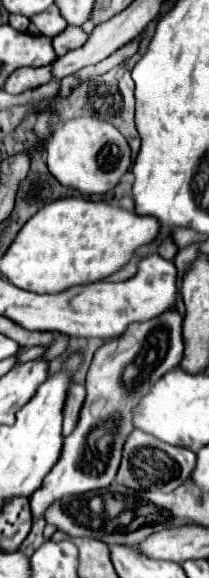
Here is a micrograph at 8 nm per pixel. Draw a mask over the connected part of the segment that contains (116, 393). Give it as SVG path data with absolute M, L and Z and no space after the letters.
M173 309L171 313L163 313L163 317L131 325L123 337L107 341L101 349L97 349L87 371L87 399L79 425L69 437L65 437L59 461L47 473L43 485L29 497L33 521L43 517L47 507L67 495L81 495L113 483L121 461L121 449L127 435L133 431L131 409L159 377L175 369L183 359L185 345L181 337L181 323L181 315Z

